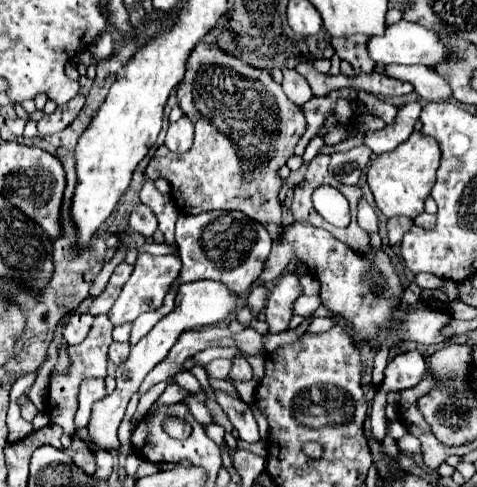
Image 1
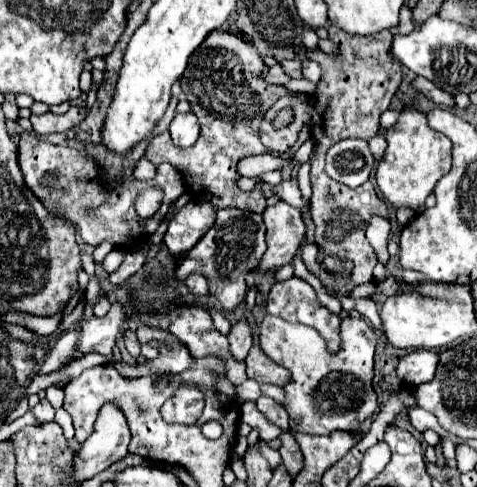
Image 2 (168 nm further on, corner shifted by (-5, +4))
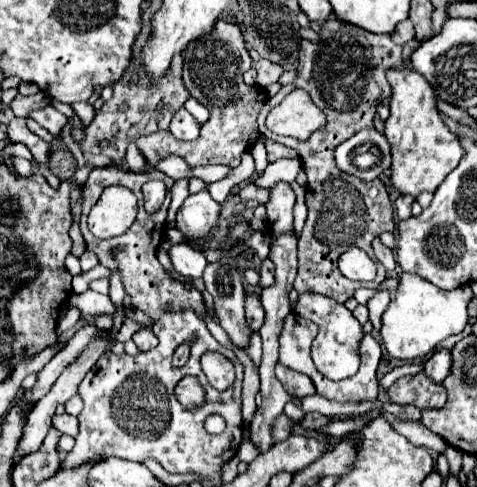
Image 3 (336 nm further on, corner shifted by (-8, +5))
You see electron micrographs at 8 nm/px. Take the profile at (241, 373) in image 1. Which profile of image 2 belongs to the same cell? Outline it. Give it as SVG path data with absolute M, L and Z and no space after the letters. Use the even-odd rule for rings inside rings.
M253 346L249 350L249 356L245 358L247 376L257 382L271 382L277 386L283 386L289 380L289 372L275 362L269 362L269 358L261 352L259 346Z

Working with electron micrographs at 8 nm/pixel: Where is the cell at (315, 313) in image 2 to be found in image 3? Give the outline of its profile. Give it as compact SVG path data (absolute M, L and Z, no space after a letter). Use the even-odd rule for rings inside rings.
M302 293L294 311L300 317L310 319L320 327L316 335L316 355L312 355L316 369L332 381L352 377L360 365L360 337L364 337L364 331L358 319L344 305L316 293Z

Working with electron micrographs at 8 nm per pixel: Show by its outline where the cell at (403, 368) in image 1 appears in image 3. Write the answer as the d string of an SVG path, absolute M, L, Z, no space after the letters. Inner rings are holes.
M442 349L442 351L436 351L428 359L428 363L424 367L424 373L428 377L432 377L436 383L442 383L444 377L448 377L450 369L452 369L452 353L448 349Z

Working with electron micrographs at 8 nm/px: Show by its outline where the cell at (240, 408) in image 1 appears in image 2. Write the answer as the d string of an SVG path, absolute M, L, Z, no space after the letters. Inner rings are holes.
M259 438L257 444L259 444L259 450L261 450L261 456L271 464L271 468L275 468L277 464L281 464L281 456L279 456L279 452L273 452L265 440Z

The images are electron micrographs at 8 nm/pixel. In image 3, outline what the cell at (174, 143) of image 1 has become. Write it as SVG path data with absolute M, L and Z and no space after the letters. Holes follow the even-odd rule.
M182 107L180 111L174 113L172 117L172 123L170 123L170 131L176 139L182 139L182 141L194 141L200 133L200 125L198 121Z

